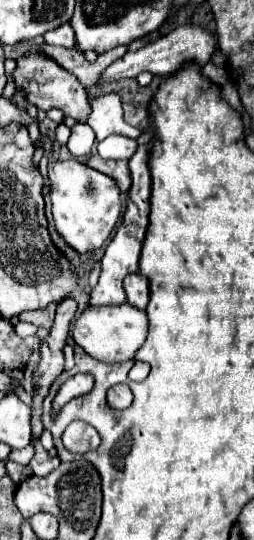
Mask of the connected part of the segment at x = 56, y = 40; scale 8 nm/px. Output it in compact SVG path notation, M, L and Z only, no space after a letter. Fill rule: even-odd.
M64 23L64 25L60 25L60 27L56 27L56 29L48 31L48 33L44 33L44 41L48 45L60 45L60 47L72 47L76 43L74 31L72 31L70 23Z

